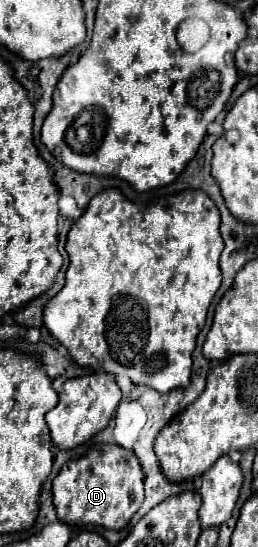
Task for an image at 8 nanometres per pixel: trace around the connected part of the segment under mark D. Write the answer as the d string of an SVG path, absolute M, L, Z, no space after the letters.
M102 443L100 449L92 449L80 459L68 461L58 477L52 481L52 495L54 495L54 507L58 513L58 519L68 525L102 525L106 529L122 529L128 525L130 517L140 509L144 501L144 473L138 463L138 457L132 451L122 449L120 445Z

